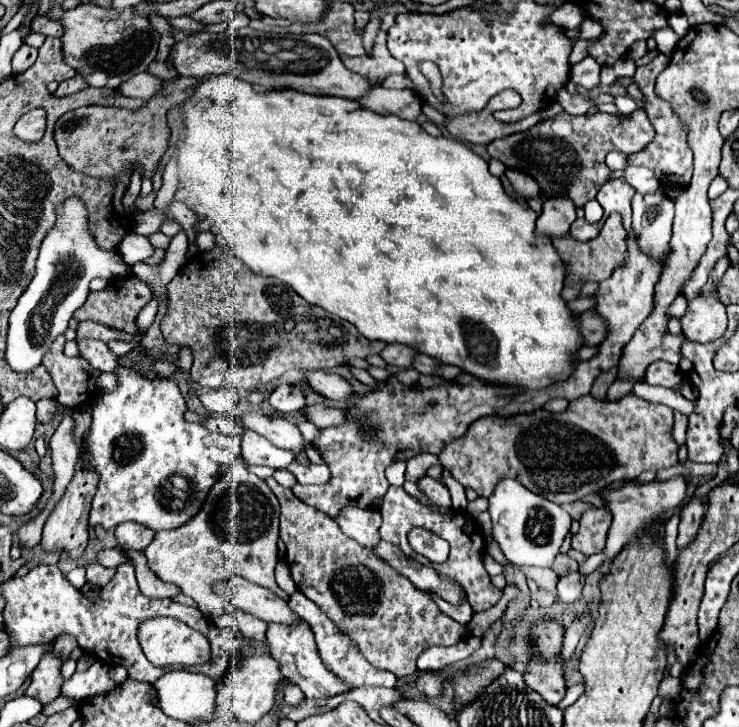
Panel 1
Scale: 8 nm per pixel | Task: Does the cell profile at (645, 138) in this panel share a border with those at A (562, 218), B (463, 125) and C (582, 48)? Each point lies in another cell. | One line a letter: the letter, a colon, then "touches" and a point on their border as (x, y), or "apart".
A: touches (562, 197)
B: touches (524, 130)
C: apart

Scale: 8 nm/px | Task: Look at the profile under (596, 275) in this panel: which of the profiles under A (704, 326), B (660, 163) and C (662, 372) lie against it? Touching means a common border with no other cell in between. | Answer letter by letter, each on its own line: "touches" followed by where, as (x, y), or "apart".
A: apart
B: apart
C: apart

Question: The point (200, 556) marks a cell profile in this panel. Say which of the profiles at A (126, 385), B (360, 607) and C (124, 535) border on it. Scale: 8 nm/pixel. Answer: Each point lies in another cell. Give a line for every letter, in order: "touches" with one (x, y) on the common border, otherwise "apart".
A: touches (202, 503)
B: touches (278, 504)
C: touches (150, 543)

